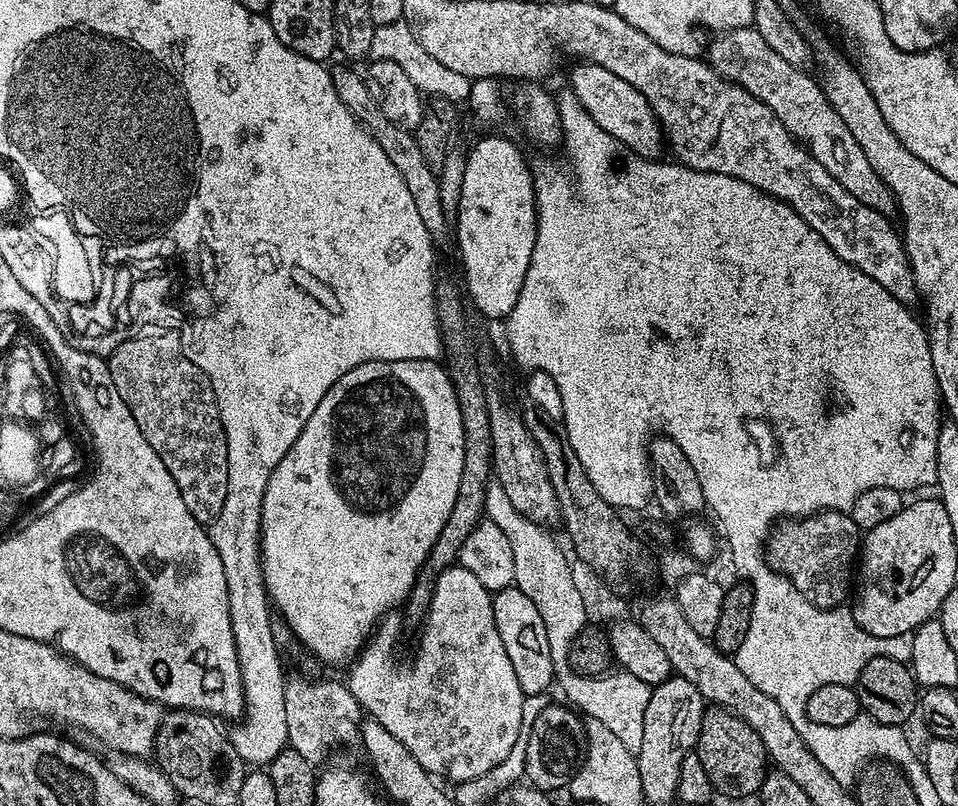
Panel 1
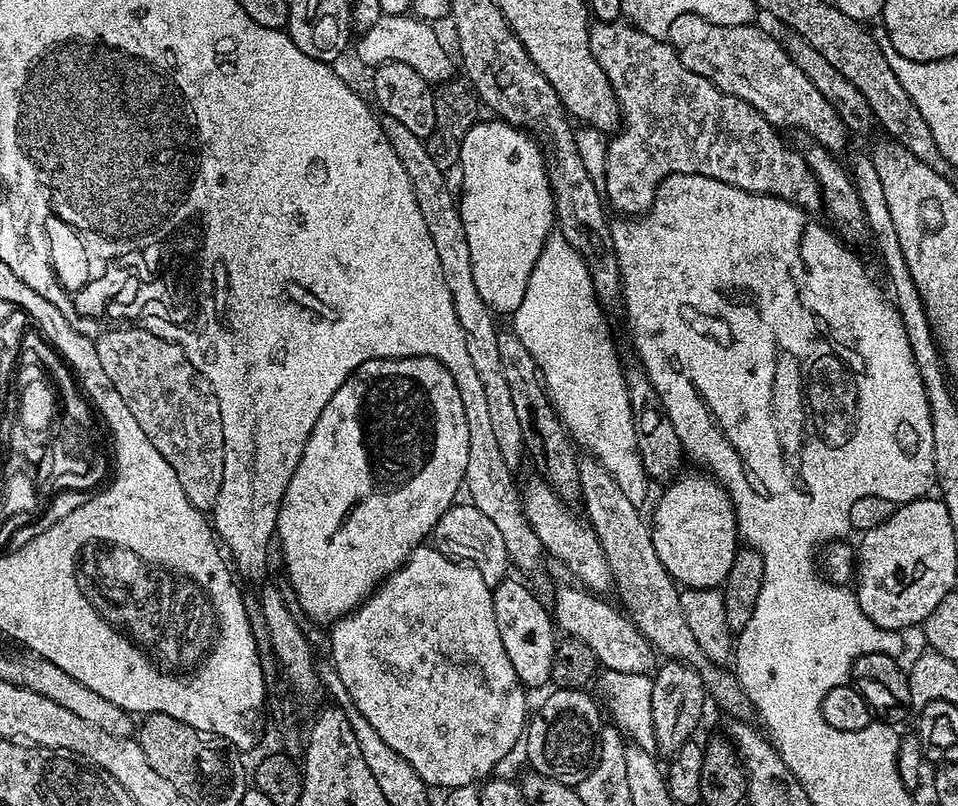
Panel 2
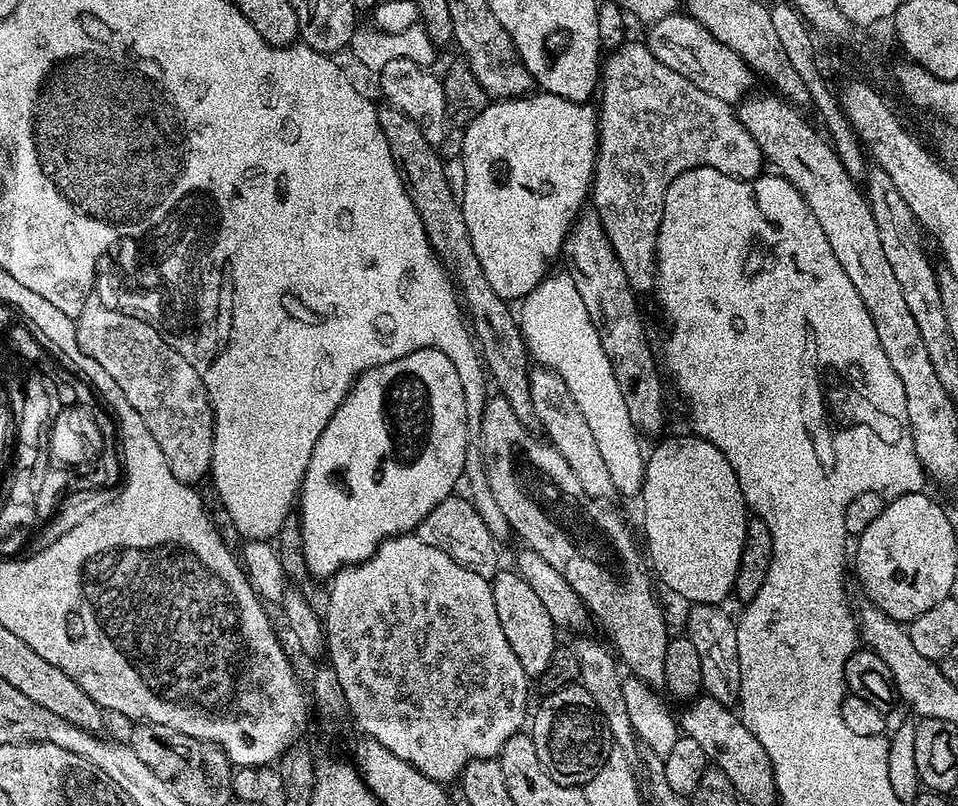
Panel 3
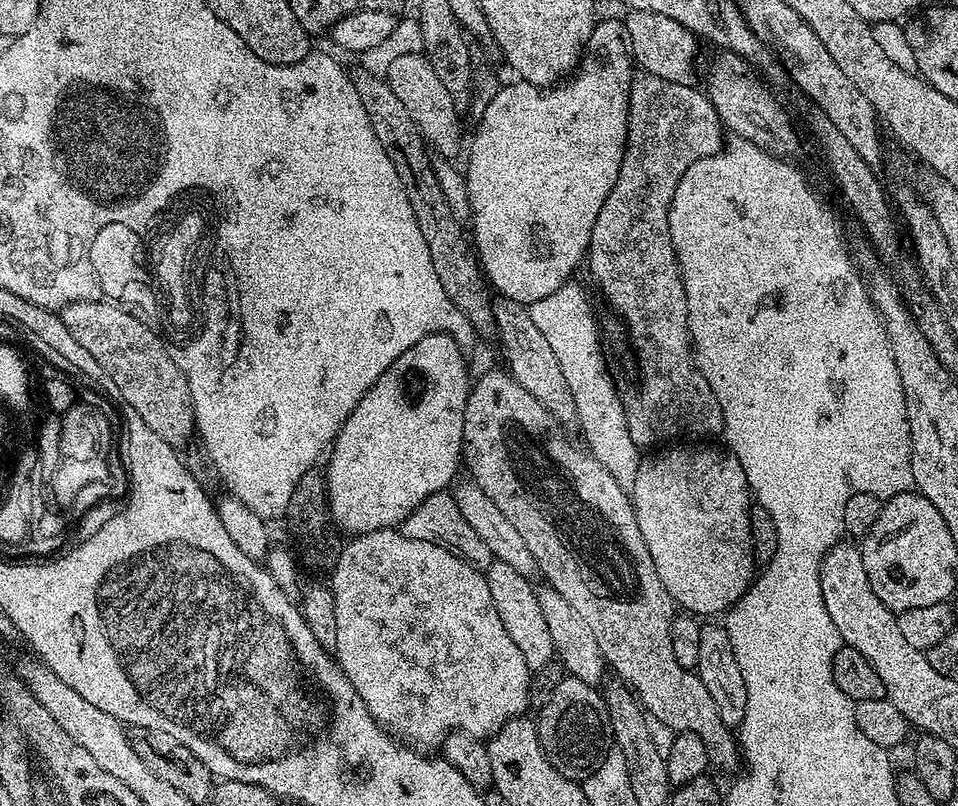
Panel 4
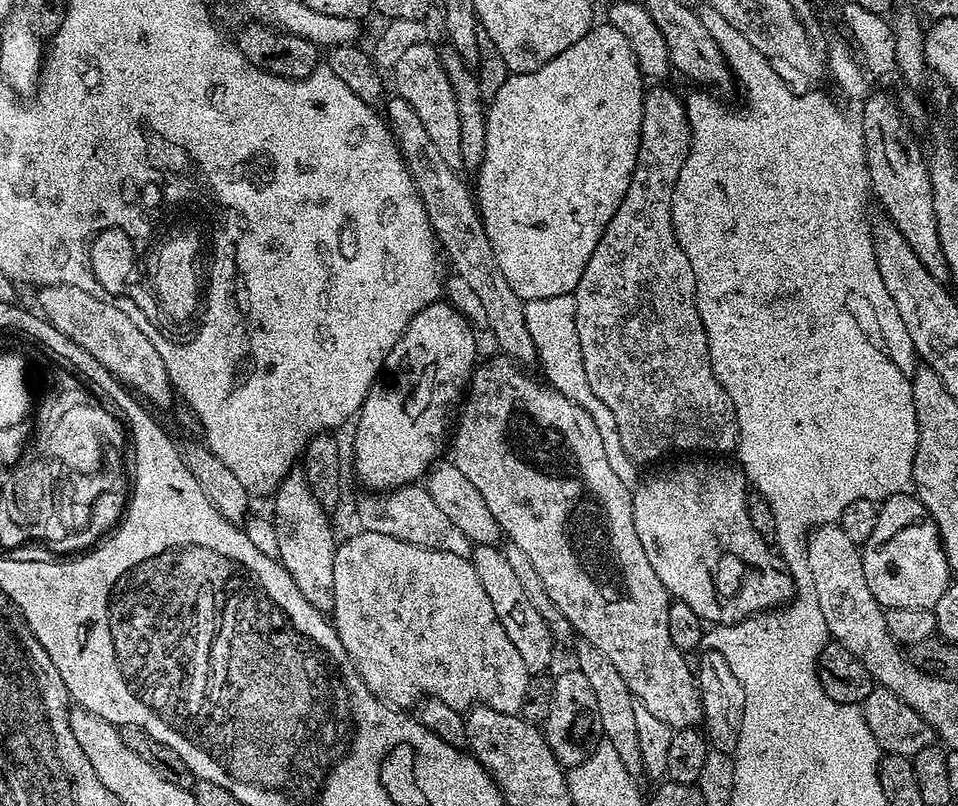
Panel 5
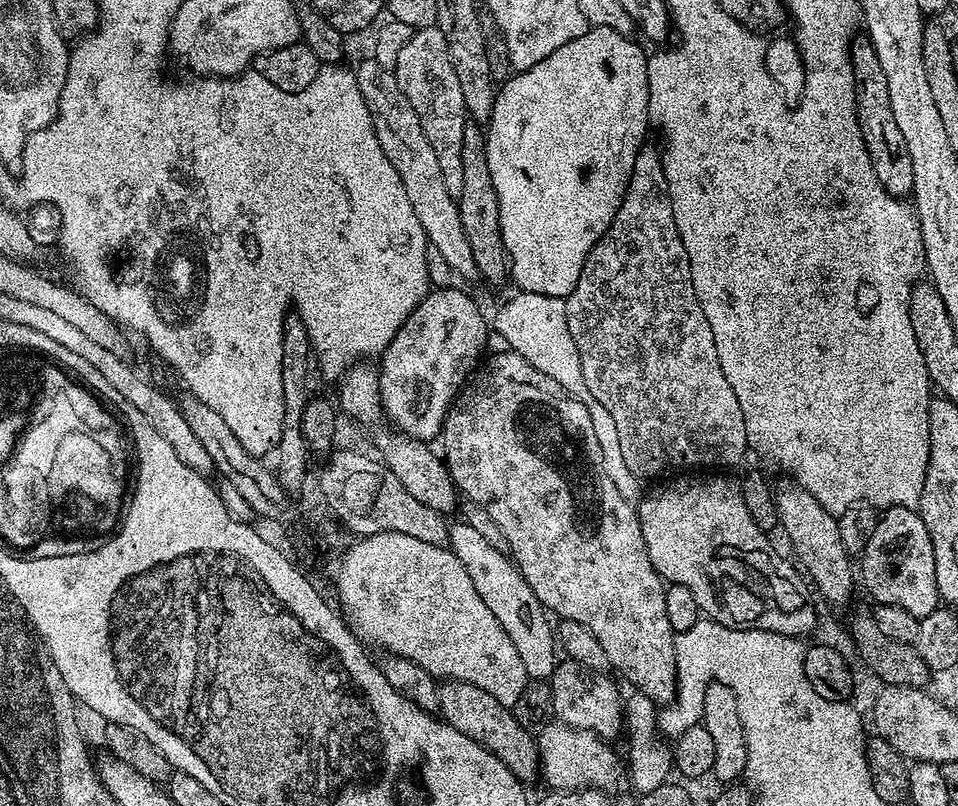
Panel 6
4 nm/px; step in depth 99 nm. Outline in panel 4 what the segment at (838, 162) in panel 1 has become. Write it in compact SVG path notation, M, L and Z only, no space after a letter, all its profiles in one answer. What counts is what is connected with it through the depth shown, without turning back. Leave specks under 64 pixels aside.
M638 10L637 12L629 11L627 15L623 17L623 22L626 31L630 33L630 46L632 47L635 67L660 78L666 78L670 82L695 85L698 80L698 64L696 68L698 37L690 30L686 30L686 26L674 22L674 18L666 18L666 14L654 14L650 10Z

